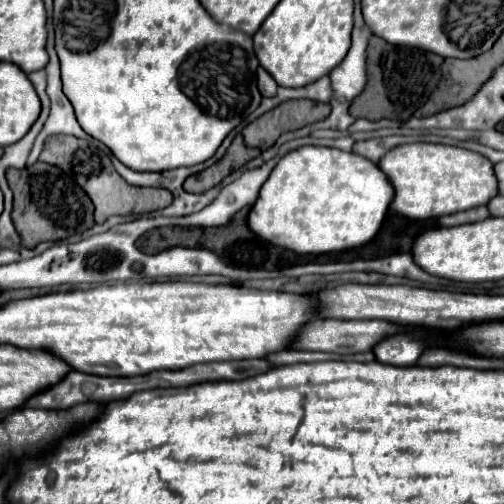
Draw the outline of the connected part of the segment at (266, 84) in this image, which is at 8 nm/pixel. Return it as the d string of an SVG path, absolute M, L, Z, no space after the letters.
M260 66L258 68L258 90L260 90L260 94L262 96L274 96L276 94L276 88L278 88L276 80Z

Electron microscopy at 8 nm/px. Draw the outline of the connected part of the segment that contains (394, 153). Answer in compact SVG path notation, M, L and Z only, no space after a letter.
M424 142L402 144L388 150L388 154L378 162L378 166L394 186L394 200L390 208L412 220L428 220L484 206L498 194L492 162L476 152L456 146Z

